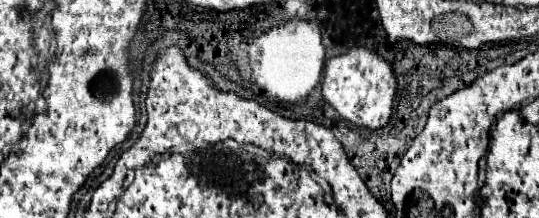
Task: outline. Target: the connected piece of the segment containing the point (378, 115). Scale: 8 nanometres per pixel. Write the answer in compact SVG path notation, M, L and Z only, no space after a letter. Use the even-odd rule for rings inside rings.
M348 47L346 53L328 59L324 71L322 97L338 111L342 120L372 131L388 125L398 87L392 63L380 59L372 49Z

